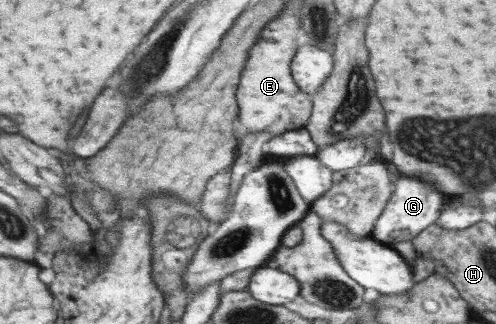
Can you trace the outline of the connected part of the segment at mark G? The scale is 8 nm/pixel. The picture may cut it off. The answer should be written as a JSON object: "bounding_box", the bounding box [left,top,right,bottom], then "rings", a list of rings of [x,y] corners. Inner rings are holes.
{"bounding_box":[368,176,448,245],"rings":[[[397,176],[393,181],[394,187],[383,213],[380,213],[380,217],[372,226],[372,231],[368,234],[376,242],[392,245],[402,241],[411,241],[420,232],[426,231],[428,225],[434,224],[434,221],[439,219],[439,215],[448,201],[446,195],[440,194],[438,190],[434,189],[434,186],[426,185],[419,179]]]}

